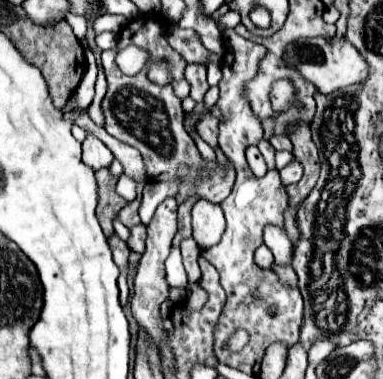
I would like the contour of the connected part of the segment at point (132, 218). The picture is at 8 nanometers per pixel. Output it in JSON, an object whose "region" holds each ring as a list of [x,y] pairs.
{"region":[[[134,199],[118,213],[118,217],[121,218],[121,222],[123,222],[127,228],[129,228],[129,226],[135,226],[135,224],[141,224],[141,220],[139,220],[138,215],[140,204],[140,201]]]}

